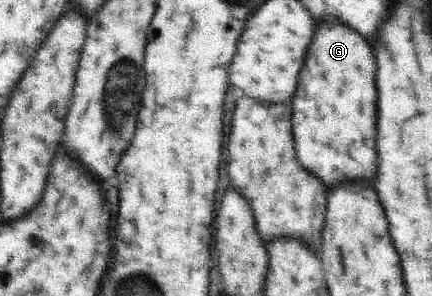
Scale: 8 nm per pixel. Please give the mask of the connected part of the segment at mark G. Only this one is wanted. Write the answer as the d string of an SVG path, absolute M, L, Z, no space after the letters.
M315 21L315 37L307 53L307 61L299 73L293 103L292 126L297 159L305 169L317 175L325 185L353 181L369 181L377 169L377 89L375 89L375 53L371 45L347 29L341 21Z

